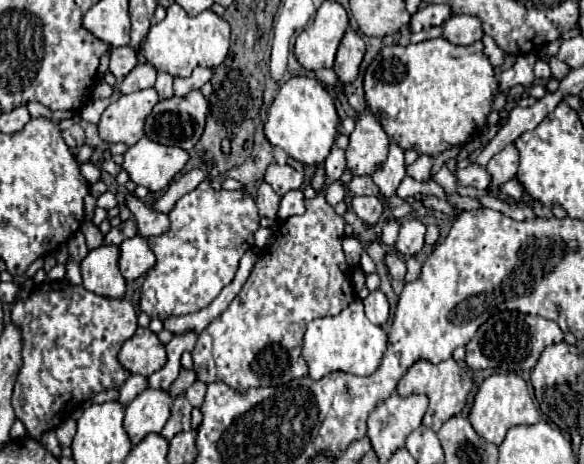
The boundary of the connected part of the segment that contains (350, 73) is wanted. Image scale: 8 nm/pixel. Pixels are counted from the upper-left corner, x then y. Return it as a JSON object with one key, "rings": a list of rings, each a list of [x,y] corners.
{"rings":[[[349,26],[343,40],[341,40],[341,44],[339,44],[339,52],[337,52],[335,66],[333,66],[333,70],[335,70],[341,84],[353,82],[357,78],[363,56],[365,56],[365,42]]]}

